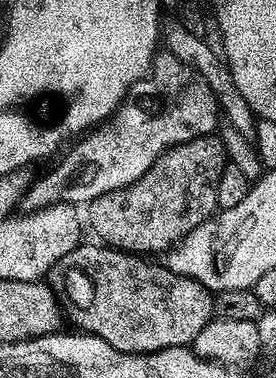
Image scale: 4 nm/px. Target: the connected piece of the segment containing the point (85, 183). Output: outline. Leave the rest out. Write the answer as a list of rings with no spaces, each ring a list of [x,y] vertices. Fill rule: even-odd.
[[[158,53],[149,73],[129,89],[108,123],[74,141],[64,151],[65,159],[54,170],[30,181],[20,200],[20,209],[29,213],[64,202],[88,204],[104,193],[133,185],[166,150],[196,138],[210,137],[216,131],[213,129],[217,120],[216,97],[198,71],[171,53]]]

